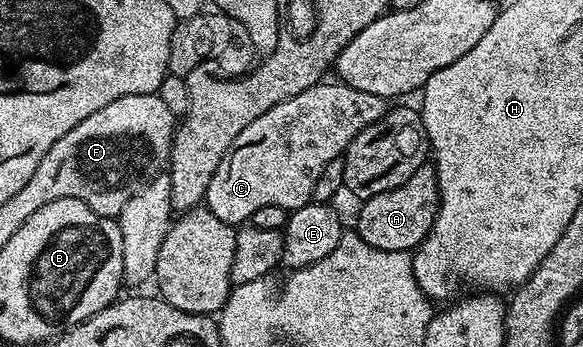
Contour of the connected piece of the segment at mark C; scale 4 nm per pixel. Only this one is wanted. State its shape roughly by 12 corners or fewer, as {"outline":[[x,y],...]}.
{"outline":[[313,84],[240,130],[204,207],[242,226],[311,203],[316,178],[388,110]]}

